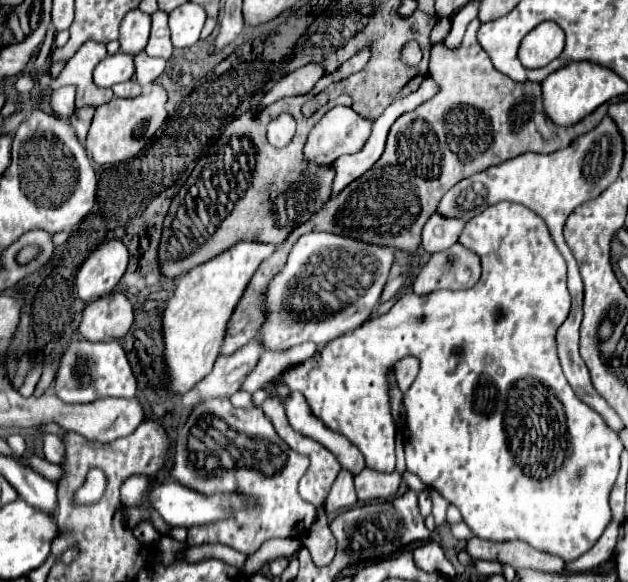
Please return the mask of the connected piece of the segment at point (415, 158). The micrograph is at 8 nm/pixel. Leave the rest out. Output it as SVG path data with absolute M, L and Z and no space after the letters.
M475 18L469 26L467 32L463 36L463 42L459 48L447 48L445 44L437 44L431 50L431 62L429 62L429 76L437 82L439 92L425 100L421 106L417 106L413 112L407 112L403 116L399 116L395 120L395 124L389 130L387 136L387 146L383 156L375 162L375 166L371 170L367 170L361 178L357 178L355 182L351 182L339 196L331 196L329 202L323 206L323 210L319 210L309 222L297 226L297 230L293 230L293 234L289 234L289 238L285 240L283 246L277 248L277 252L273 256L269 256L257 270L257 274L251 278L249 282L249 290L245 290L243 298L241 298L241 306L237 306L237 310L233 312L233 318L229 322L229 334L225 336L225 346L221 348L221 354L233 354L235 350L239 350L241 346L245 346L251 338L257 336L257 332L261 330L267 310L265 310L265 300L263 294L269 286L269 282L273 280L275 274L281 272L281 268L287 262L287 256L293 248L293 244L307 232L331 232L331 234L345 234L345 236L355 236L361 238L365 242L373 242L373 244L383 244L383 246L395 246L407 252L415 252L419 242L421 242L421 230L425 226L425 222L431 218L431 214L437 210L439 200L443 198L443 194L455 186L459 180L469 178L489 166L501 164L509 158L515 158L523 152L555 152L565 148L567 144L571 144L571 140L575 140L577 136L593 130L601 118L607 114L607 104L599 106L595 110L595 118L583 118L581 122L561 128L561 138L557 136L545 136L537 124L535 124L535 112L539 108L541 102L541 84L539 82L515 82L509 76L501 74L489 54L485 50L481 50L481 44L477 40L477 30L481 20Z

